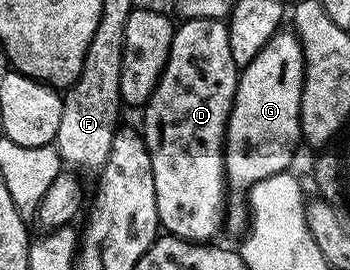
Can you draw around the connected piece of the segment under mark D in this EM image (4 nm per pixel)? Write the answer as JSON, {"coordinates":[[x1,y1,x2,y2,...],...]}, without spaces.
{"coordinates":[[186,18,174,29,171,52,157,86,143,107,143,133,155,176,155,208,160,229,188,242,212,243,225,224,225,129,237,95,239,67,231,57,229,27,220,18]]}

